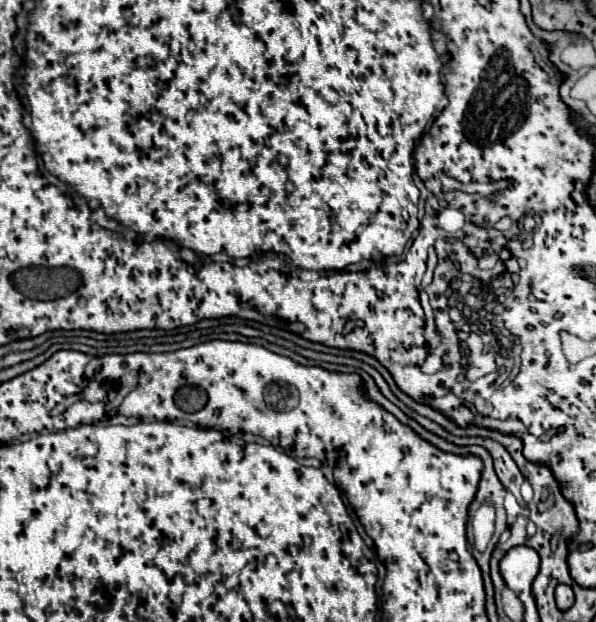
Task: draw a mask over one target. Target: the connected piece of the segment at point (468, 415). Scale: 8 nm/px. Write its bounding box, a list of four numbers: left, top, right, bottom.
[452,406,474,426]

